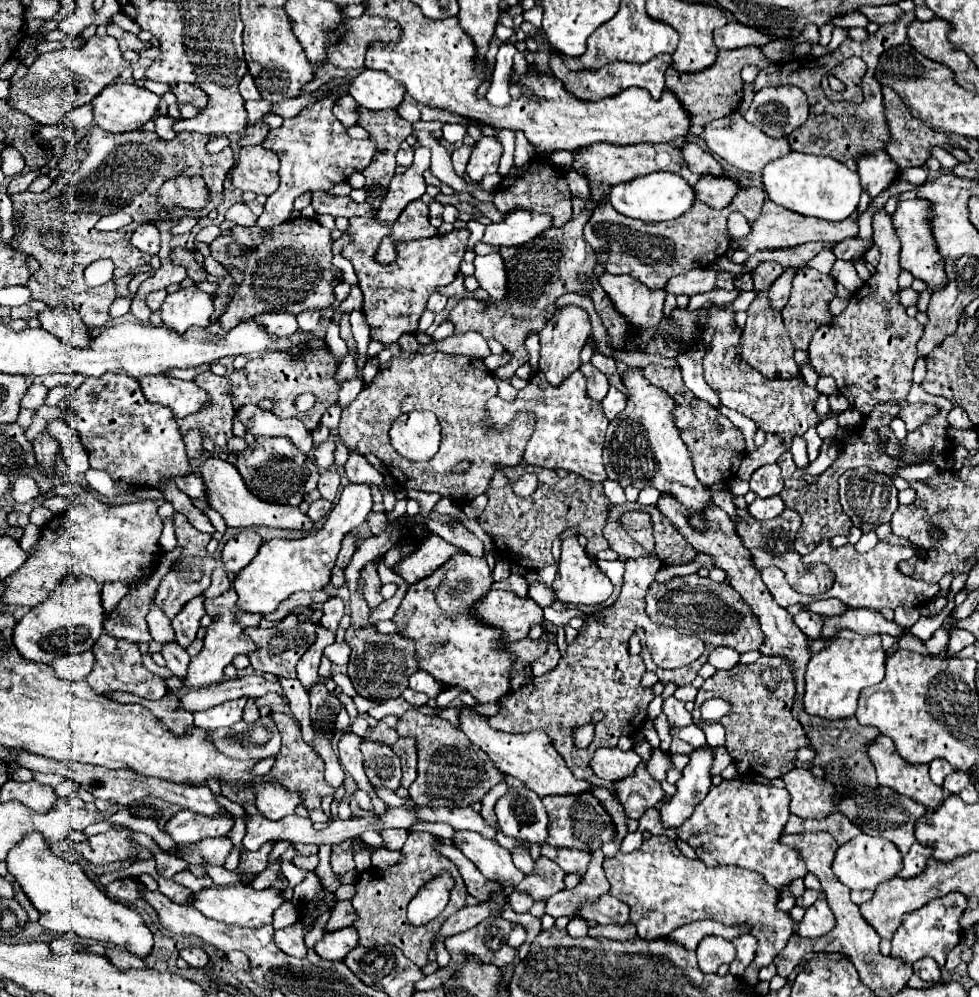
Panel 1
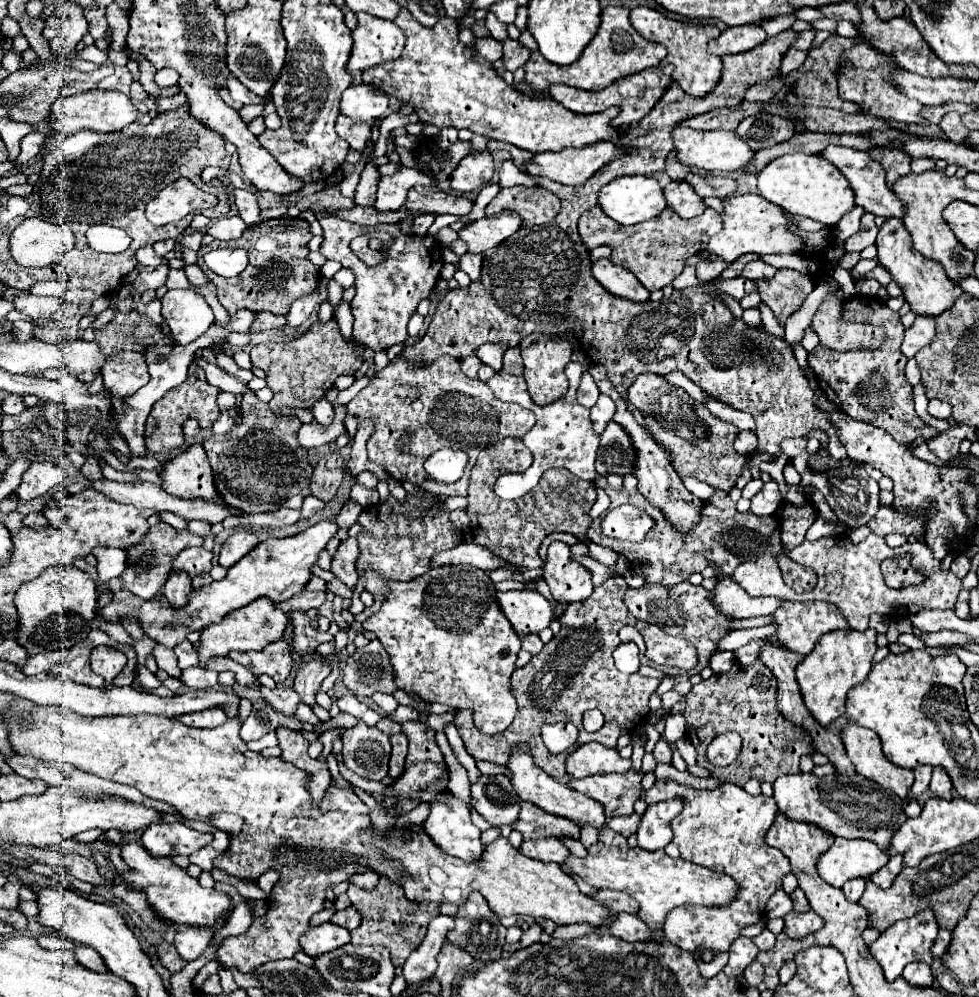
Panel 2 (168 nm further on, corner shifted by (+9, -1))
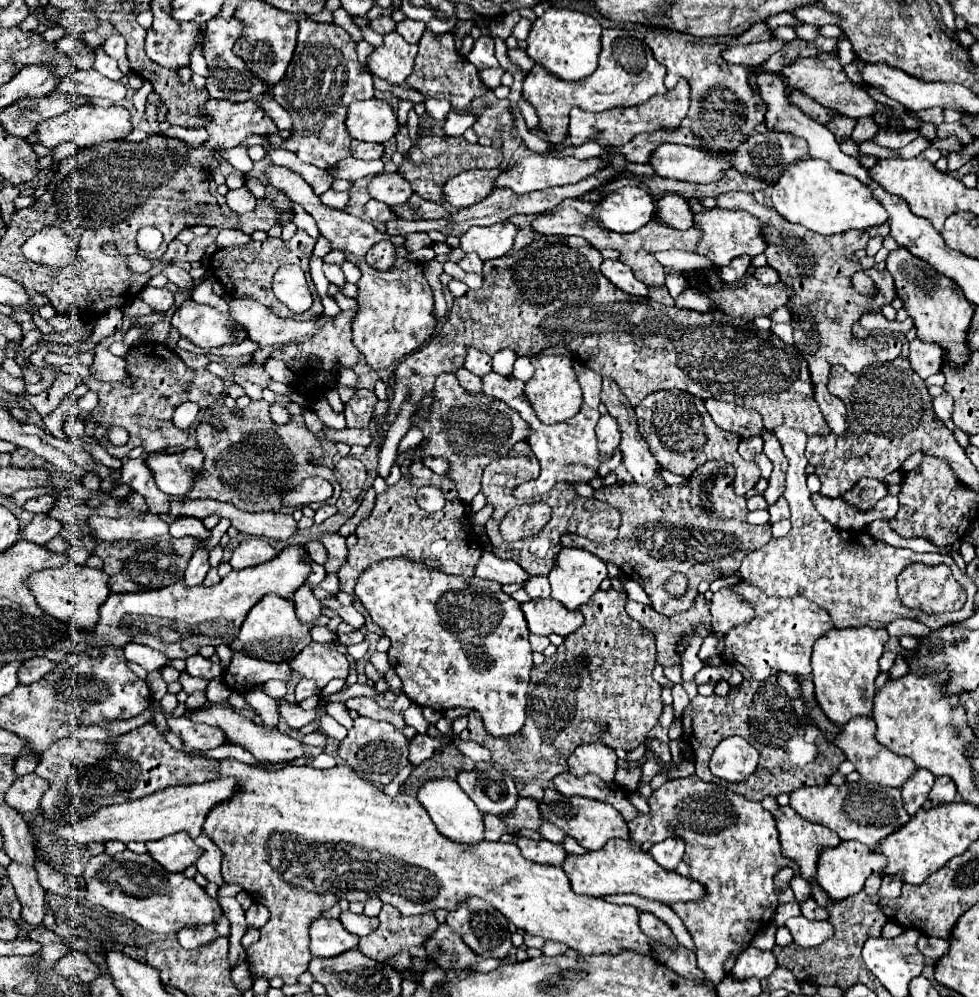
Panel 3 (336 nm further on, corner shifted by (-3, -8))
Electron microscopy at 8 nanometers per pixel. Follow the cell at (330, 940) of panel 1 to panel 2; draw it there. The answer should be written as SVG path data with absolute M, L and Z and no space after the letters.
M323 923L319 927L307 929L299 943L307 955L319 957L323 953L329 953L331 949L339 949L341 945L349 943L349 931L333 923Z

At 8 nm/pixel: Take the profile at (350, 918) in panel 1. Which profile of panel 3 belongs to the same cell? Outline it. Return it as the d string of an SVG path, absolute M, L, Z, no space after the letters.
M341 912L341 924L355 936L367 936L369 932L373 932L379 926L377 918L369 918L365 914L353 914L353 912Z

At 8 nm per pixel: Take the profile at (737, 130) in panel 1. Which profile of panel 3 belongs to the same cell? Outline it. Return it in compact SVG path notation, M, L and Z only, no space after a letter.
M661 144L651 152L649 164L661 178L707 184L719 180L731 168L727 152L703 152L701 148Z

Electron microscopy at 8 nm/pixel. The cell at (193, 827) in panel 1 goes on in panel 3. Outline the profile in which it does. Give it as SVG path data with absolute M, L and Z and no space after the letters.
M177 832L165 840L155 840L145 846L149 856L169 872L183 872L201 856L201 848L185 832Z

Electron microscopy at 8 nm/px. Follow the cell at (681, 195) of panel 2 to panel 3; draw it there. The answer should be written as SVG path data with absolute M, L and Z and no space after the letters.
M665 194L657 200L657 220L677 230L689 230L693 226L693 212L683 196Z

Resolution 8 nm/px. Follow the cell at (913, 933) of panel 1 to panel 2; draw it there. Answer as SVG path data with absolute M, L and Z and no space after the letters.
M925 909L925 911L919 911L917 915L913 915L911 919L901 919L897 923L893 923L889 929L885 929L881 933L881 937L869 945L869 953L877 959L877 963L881 965L883 973L885 973L885 979L887 981L893 981L901 975L903 967L911 961L923 961L927 965L933 963L933 953L931 953L931 947L937 939L937 933L939 933L939 925L937 925L937 917L933 913L933 909Z

